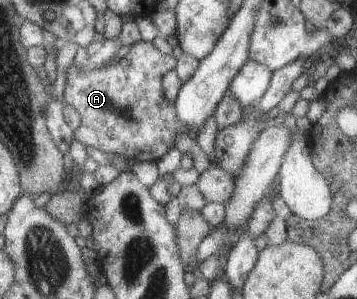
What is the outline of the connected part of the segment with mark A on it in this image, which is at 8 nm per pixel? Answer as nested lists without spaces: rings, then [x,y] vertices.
[[[142,40],[133,43],[125,57],[121,57],[121,59],[119,59],[117,63],[113,63],[113,65],[107,65],[105,67],[85,67],[83,70],[80,70],[77,66],[70,64],[66,70],[66,80],[64,90],[62,91],[62,101],[73,107],[80,117],[79,127],[77,127],[77,129],[73,132],[74,139],[83,146],[92,147],[100,152],[106,152],[108,155],[121,155],[122,157],[127,157],[127,159],[137,162],[157,162],[161,156],[165,155],[165,153],[169,151],[169,149],[175,148],[175,137],[177,137],[179,133],[185,133],[189,136],[189,138],[195,138],[195,133],[191,135],[191,133],[189,133],[189,129],[187,129],[187,127],[183,127],[183,123],[179,123],[179,119],[175,117],[175,107],[173,107],[173,105],[171,105],[165,97],[163,97],[163,91],[161,90],[161,78],[165,75],[165,73],[167,73],[167,71],[173,70],[174,68],[175,59],[171,57],[170,54],[163,55],[155,49],[151,42],[145,42]]]

